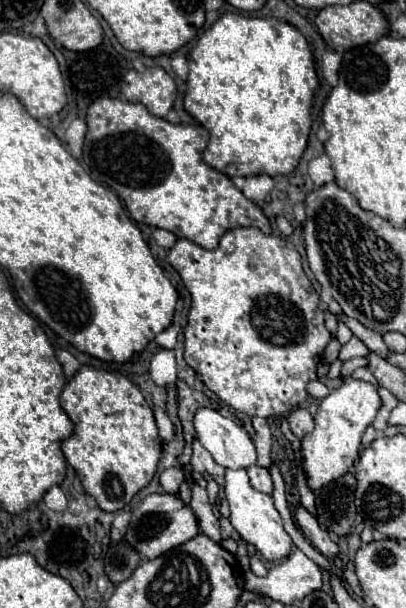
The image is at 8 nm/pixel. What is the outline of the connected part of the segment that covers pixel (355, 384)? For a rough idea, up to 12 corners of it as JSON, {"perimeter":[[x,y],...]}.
{"perimeter":[[348,380],[318,404],[302,438],[312,490],[340,478],[382,400]]}

